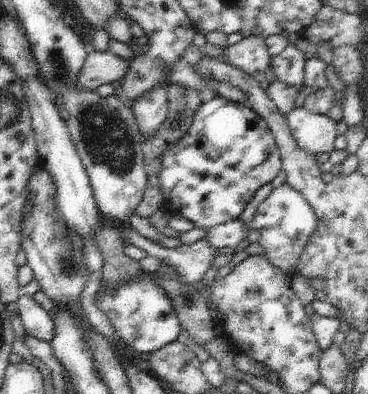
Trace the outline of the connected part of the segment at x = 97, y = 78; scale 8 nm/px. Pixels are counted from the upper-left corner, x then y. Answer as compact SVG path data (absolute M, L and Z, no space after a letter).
M94 50L92 54L88 54L86 64L82 66L78 82L86 90L94 92L100 84L112 84L116 80L122 80L124 74L130 70L130 66L132 66L132 58L124 60L114 56L110 50L104 52Z

